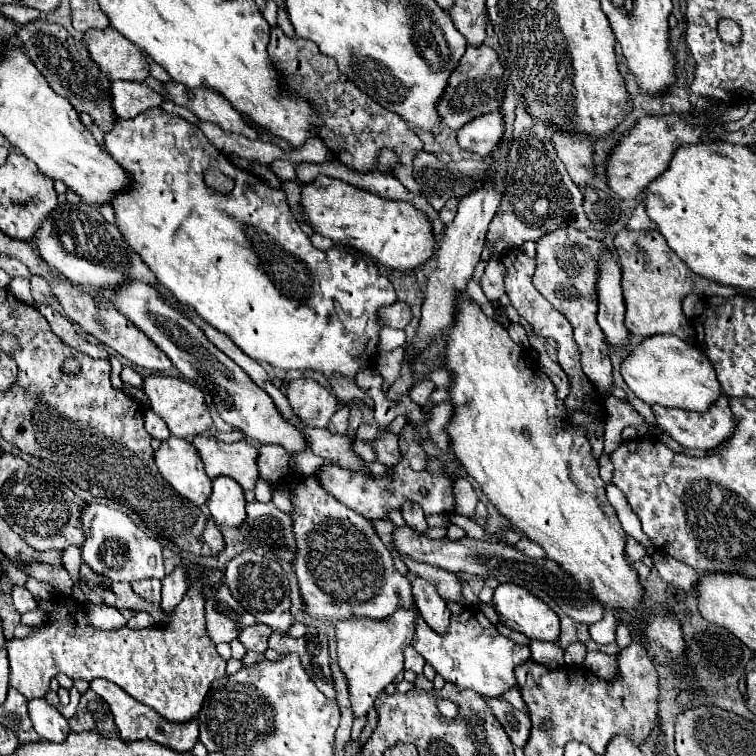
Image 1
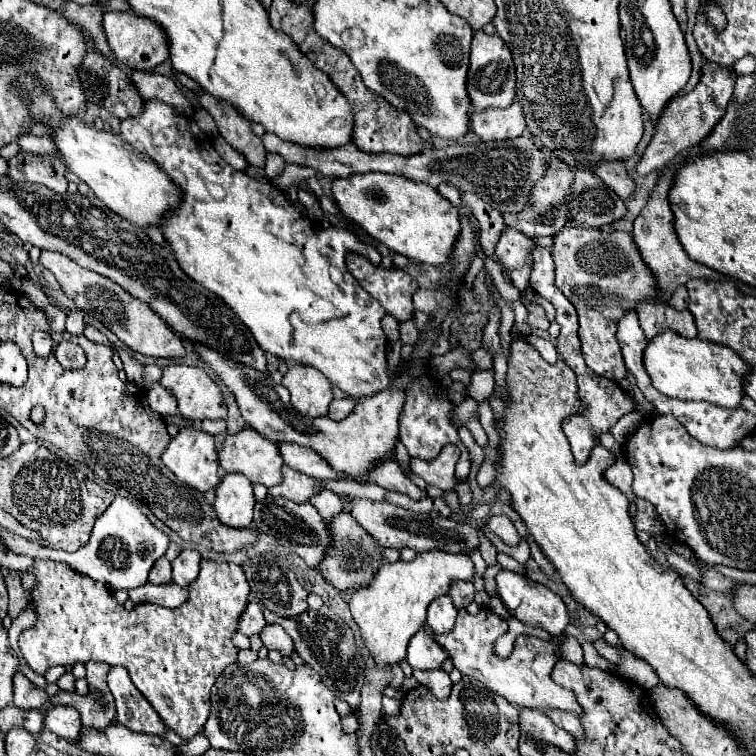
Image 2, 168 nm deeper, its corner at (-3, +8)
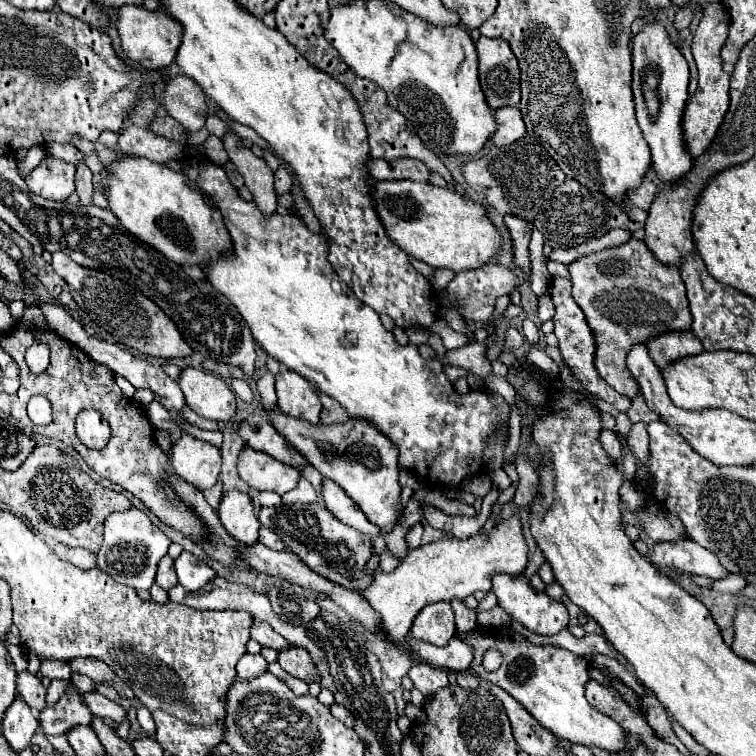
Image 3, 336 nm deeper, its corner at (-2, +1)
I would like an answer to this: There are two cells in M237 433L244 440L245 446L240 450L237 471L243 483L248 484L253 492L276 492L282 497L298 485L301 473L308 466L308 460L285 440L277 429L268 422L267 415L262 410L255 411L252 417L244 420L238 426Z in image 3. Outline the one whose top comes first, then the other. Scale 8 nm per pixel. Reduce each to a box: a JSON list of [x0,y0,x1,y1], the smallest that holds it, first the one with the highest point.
[[237,409,309,473],[238,445,301,497]]

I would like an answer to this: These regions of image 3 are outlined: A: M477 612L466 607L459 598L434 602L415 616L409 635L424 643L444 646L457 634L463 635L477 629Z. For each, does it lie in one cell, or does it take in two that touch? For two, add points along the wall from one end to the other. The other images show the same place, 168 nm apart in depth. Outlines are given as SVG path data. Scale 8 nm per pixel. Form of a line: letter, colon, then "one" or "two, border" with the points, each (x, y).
A: two, border (450, 601), (449, 604), (454, 614), (455, 629), (458, 633)

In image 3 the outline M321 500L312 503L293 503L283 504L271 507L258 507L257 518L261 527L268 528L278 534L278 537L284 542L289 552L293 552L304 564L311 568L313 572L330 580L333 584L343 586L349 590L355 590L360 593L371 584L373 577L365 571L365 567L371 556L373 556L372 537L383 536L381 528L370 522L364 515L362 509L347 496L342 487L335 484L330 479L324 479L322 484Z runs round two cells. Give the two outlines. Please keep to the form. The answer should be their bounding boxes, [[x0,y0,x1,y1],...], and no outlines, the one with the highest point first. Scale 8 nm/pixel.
[[321,479,383,539],[257,500,373,593]]

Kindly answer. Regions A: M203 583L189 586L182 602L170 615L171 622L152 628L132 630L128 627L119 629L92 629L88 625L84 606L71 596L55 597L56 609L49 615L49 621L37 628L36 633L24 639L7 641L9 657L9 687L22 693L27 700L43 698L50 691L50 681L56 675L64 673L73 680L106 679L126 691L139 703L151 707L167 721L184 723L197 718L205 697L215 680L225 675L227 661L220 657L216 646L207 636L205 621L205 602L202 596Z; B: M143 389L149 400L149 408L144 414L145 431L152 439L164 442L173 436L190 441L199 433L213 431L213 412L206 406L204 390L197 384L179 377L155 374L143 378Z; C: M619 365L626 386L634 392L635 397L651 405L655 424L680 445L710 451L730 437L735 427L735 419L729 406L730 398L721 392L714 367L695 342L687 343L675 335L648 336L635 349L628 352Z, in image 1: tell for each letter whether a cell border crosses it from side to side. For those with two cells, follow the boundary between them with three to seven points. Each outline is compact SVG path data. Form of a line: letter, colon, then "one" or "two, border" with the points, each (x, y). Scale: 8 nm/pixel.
A: one
B: two, border (149, 408), (163, 420), (171, 435)
C: two, border (721, 392), (716, 400), (703, 411), (686, 410), (684, 408), (658, 404), (651, 406)

